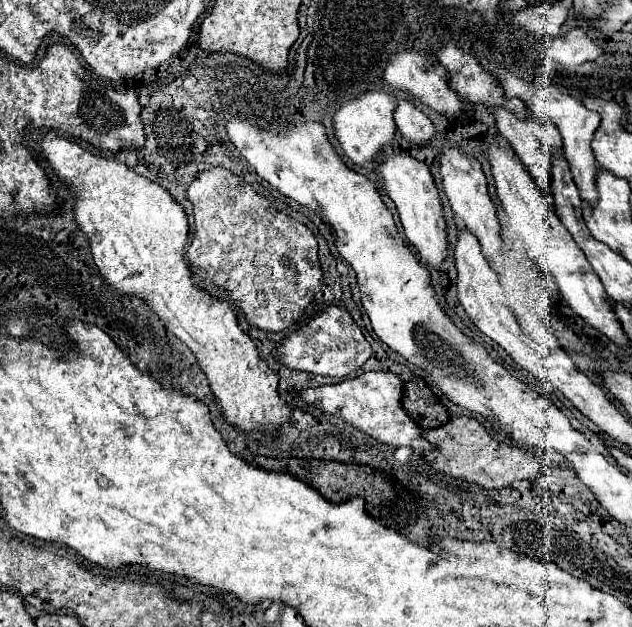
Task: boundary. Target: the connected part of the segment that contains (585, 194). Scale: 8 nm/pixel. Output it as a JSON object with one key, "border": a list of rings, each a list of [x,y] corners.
{"border":[[[536,86],[534,90],[534,98],[532,98],[532,106],[534,110],[530,110],[530,114],[538,120],[544,120],[544,122],[550,122],[554,124],[560,134],[562,134],[562,150],[564,150],[564,156],[570,164],[570,170],[572,170],[572,176],[574,176],[574,182],[580,190],[580,198],[584,200],[596,200],[598,198],[598,192],[596,192],[596,184],[594,184],[594,176],[596,176],[596,160],[594,160],[594,154],[592,154],[592,138],[594,138],[594,132],[600,124],[600,116],[598,112],[594,110],[588,110],[580,100],[576,100],[574,96],[568,96],[568,94],[562,94],[558,92],[554,86]]]}

